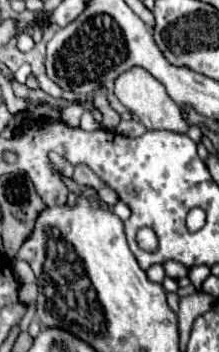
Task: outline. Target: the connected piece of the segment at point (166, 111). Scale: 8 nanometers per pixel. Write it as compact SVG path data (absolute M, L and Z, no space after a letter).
M132 67L130 71L122 73L116 79L116 89L114 93L118 95L120 103L134 115L138 115L138 119L144 123L144 127L148 131L156 131L156 129L168 129L172 133L184 133L188 135L190 131L190 123L182 117L180 107L168 97L164 85L160 81L156 81L146 69L142 67Z

